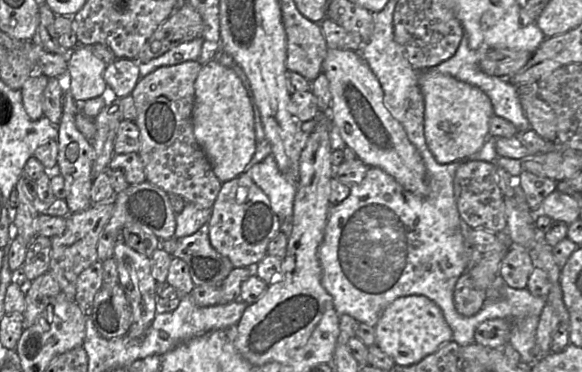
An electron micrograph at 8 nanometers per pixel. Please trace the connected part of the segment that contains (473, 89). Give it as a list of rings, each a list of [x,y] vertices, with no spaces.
[[[436,71],[421,72],[418,84],[424,99],[424,136],[430,152],[440,164],[468,160],[490,137],[489,120],[495,114],[489,97],[476,86]]]

